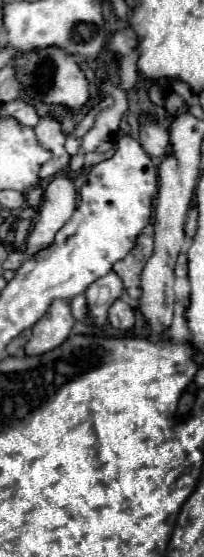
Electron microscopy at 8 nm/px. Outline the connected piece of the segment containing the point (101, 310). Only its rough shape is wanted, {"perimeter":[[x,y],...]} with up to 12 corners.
{"perimeter":[[113,271],[85,291],[89,323],[107,327],[123,283]]}

